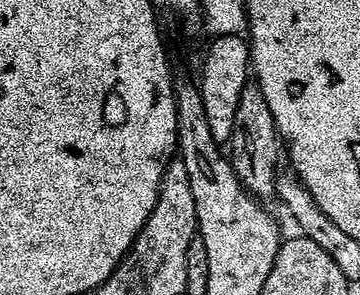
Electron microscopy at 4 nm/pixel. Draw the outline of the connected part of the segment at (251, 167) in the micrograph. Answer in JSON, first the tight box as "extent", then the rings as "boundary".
{"extent":[230,81,282,199],"boundary":[[[254,81],[244,85],[238,99],[238,110],[234,117],[234,131],[231,133],[230,160],[244,189],[258,199],[272,197],[275,194],[278,168],[278,155],[282,153],[282,143],[273,116],[270,114],[269,104],[265,96]]]}

